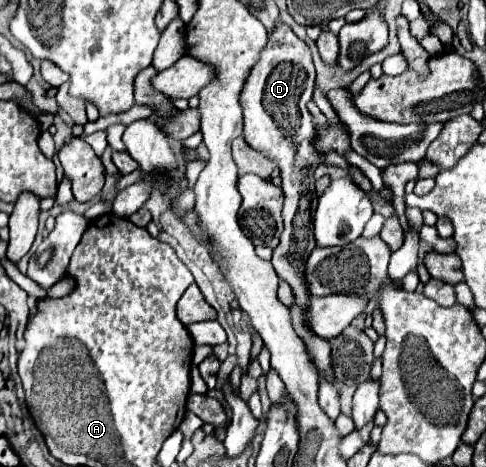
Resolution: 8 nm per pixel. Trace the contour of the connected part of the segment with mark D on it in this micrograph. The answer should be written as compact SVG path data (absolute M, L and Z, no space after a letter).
M279 22L277 28L271 32L269 42L261 52L261 58L253 66L241 92L241 106L245 116L243 136L253 150L269 156L281 168L281 178L283 178L281 188L285 192L285 206L283 206L285 230L281 234L277 248L273 250L271 264L279 274L279 278L289 282L291 288L295 290L295 304L289 308L293 316L293 328L305 340L307 350L315 366L319 368L319 374L325 374L335 382L335 376L331 370L329 342L313 336L313 332L309 332L309 328L305 326L305 306L309 302L309 294L303 280L303 270L305 270L309 252L315 248L313 212L317 208L317 194L315 194L313 170L317 168L317 160L321 158L313 146L315 122L307 110L307 102L313 96L313 86L315 86L315 68L313 68L309 46L301 38L297 38L287 24Z

